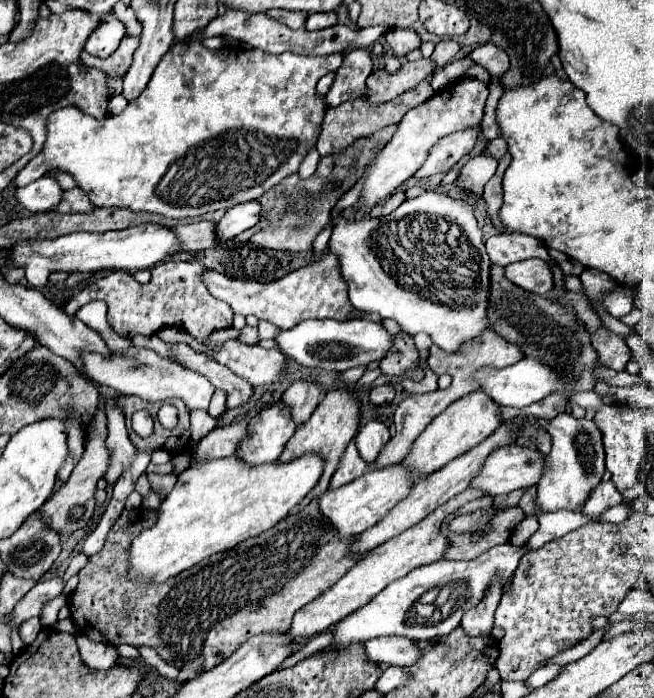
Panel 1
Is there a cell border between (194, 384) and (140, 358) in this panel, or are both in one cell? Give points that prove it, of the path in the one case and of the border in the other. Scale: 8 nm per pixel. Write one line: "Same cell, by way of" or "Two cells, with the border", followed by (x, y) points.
Same cell, by way of (162, 367)

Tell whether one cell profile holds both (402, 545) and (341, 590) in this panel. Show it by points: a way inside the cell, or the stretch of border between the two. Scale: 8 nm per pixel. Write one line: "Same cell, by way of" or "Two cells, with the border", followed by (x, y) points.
Same cell, by way of (346, 593)

